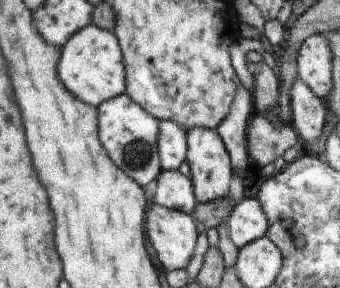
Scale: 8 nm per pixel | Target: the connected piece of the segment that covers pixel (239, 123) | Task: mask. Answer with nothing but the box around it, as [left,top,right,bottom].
[216,83,254,179]

